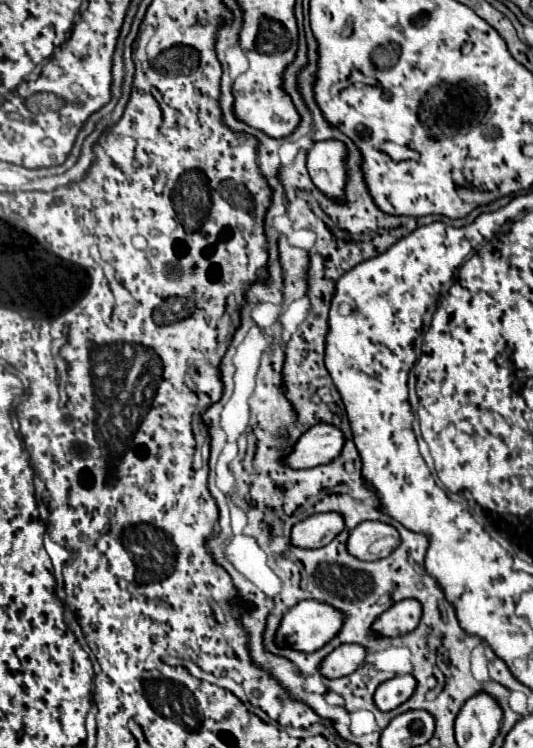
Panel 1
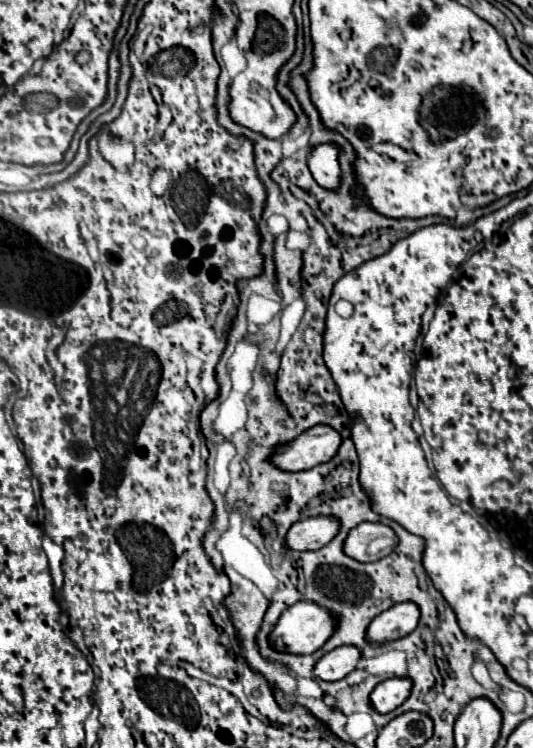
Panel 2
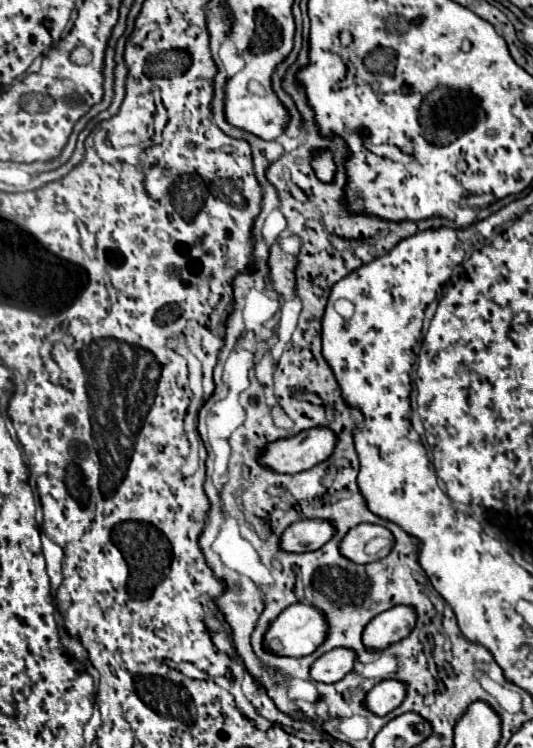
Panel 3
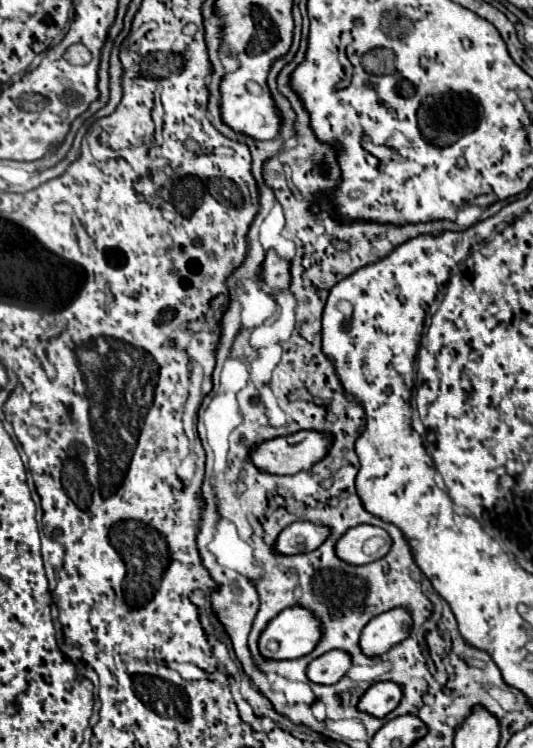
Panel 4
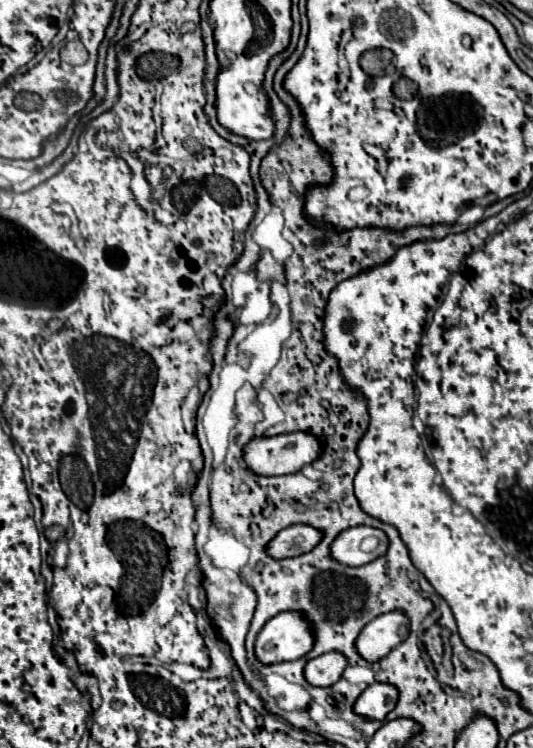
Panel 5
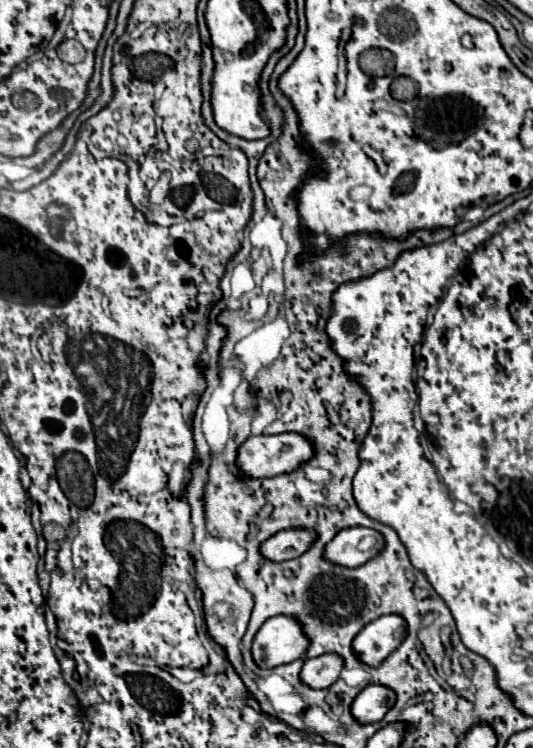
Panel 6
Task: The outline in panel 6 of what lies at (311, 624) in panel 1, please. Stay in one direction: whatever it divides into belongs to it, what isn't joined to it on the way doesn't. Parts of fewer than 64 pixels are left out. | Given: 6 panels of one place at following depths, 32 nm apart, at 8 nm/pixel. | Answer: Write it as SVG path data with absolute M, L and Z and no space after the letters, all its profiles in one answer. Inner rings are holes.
M274 616L264 622L252 644L252 656L260 668L294 662L304 656L306 650L308 636L300 632L300 624L296 624L292 616Z

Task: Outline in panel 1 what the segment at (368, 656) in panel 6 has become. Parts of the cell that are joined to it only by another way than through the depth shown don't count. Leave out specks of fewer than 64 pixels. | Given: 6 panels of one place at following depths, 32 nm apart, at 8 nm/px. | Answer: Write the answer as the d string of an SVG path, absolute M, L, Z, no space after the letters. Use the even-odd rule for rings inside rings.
M400 600L376 620L372 630L382 636L400 636L414 630L420 618L422 618L422 608L418 600Z

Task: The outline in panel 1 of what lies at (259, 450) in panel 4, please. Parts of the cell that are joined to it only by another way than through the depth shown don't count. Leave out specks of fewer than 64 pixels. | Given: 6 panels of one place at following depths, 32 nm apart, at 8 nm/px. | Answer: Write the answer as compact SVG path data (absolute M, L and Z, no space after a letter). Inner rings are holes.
M316 424L308 428L296 442L294 452L286 458L292 468L314 468L332 462L344 448L344 434L332 424Z

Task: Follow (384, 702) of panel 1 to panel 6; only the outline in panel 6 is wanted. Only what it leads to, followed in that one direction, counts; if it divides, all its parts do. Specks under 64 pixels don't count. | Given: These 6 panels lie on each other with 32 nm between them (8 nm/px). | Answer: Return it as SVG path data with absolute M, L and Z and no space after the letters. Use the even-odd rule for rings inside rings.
M368 684L354 700L352 714L358 722L380 722L384 714L394 706L396 692L392 688L384 688L382 684Z

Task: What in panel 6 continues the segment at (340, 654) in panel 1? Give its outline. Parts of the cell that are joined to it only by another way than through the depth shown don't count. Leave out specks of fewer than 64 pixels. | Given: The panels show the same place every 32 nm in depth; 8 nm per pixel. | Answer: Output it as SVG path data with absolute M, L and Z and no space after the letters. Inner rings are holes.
M324 654L318 658L308 658L302 666L300 678L310 688L328 688L338 680L338 674L344 668L342 656L336 654Z

